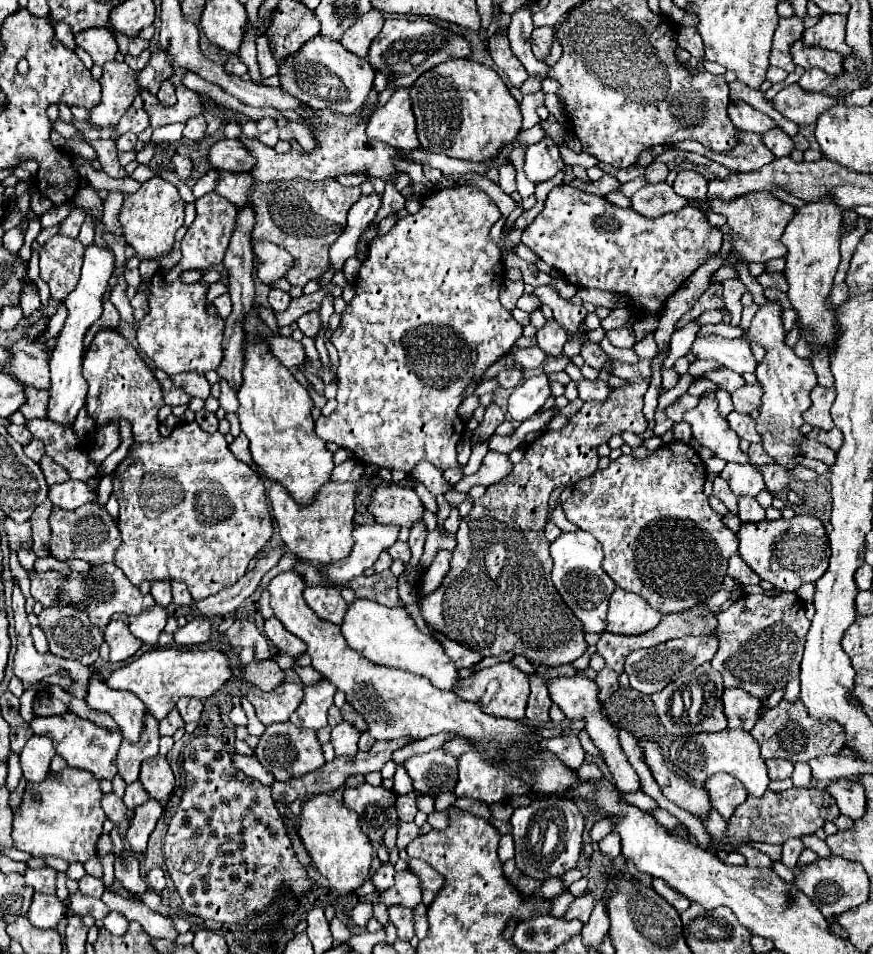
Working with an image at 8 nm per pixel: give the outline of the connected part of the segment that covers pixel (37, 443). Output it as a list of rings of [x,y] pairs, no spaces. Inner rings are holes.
[[[31,440],[31,444],[29,446],[25,446],[25,454],[33,460],[33,462],[39,462],[43,456],[45,456],[45,448],[43,448],[43,444],[41,444],[41,440]]]

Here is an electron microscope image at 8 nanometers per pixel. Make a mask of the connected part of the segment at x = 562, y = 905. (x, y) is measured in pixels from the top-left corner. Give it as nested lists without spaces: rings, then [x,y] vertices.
[[[569,891],[552,898],[552,908],[549,910],[549,914],[555,916],[555,918],[561,918],[573,900],[575,900],[575,897]]]

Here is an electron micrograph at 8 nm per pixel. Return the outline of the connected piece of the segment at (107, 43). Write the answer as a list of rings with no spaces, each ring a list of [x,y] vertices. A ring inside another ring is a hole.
[[[87,28],[85,32],[77,32],[75,44],[81,46],[97,66],[103,66],[105,62],[113,60],[117,52],[117,42],[113,34],[105,28]]]

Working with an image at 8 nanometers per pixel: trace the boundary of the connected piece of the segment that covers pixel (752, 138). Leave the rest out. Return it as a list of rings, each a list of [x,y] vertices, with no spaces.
[[[737,130],[737,132],[741,134],[741,140],[733,148],[733,152],[714,152],[701,143],[692,140],[685,140],[671,146],[675,150],[701,154],[713,162],[719,162],[721,166],[725,166],[725,168],[729,168],[733,172],[753,172],[753,170],[759,170],[765,164],[775,160],[775,156],[765,148],[759,134],[751,134],[751,132],[743,132],[743,130]]]

